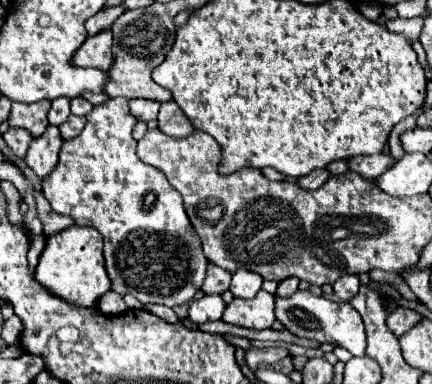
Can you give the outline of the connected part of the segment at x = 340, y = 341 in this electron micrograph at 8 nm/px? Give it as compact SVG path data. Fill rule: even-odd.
M298 290L290 298L276 296L276 318L290 330L294 336L310 338L316 342L330 342L334 346L346 348L352 356L366 356L366 332L360 314L352 308L350 302L314 296L308 290Z

